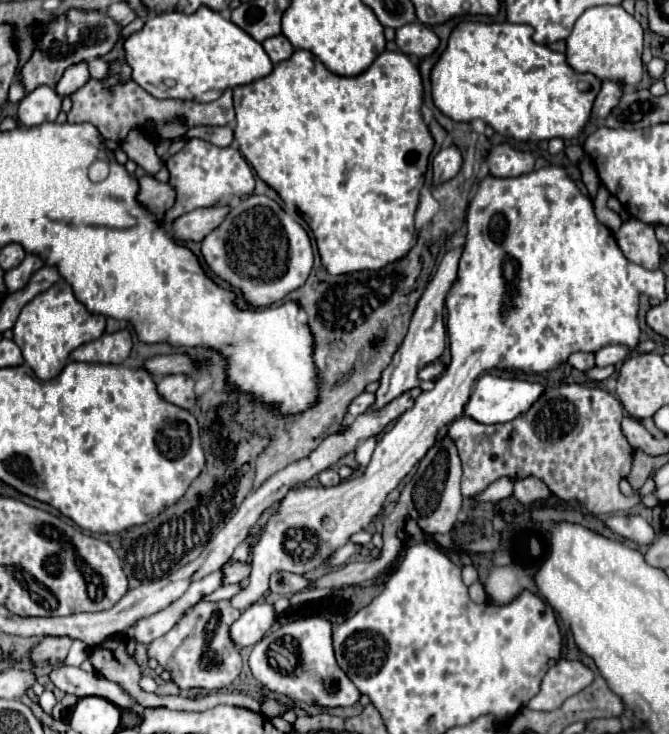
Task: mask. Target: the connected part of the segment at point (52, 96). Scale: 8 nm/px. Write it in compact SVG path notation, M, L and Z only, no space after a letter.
M40 86L26 94L18 104L18 120L24 126L38 126L44 122L54 122L60 112L62 98L50 86Z

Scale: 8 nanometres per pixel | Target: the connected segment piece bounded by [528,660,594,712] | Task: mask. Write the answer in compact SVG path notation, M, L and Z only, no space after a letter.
M560 660L556 666L552 666L544 680L542 688L536 698L528 702L528 708L550 712L556 710L560 704L564 704L566 698L574 696L576 692L584 690L588 684L592 684L594 672L586 668L578 660Z

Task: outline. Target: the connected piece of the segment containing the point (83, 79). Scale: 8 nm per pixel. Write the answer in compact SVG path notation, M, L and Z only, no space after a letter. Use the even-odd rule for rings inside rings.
M86 62L70 66L64 72L62 80L58 82L58 94L60 96L72 96L72 92L80 90L88 80L90 80L90 74L88 74L88 64Z

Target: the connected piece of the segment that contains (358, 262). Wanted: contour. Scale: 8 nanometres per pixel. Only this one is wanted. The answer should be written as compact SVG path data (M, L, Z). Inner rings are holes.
M296 50L292 54L292 58L276 64L272 74L268 74L266 78L256 80L248 86L234 88L234 108L236 108L234 136L240 144L240 152L252 164L256 174L270 188L274 188L282 200L292 200L294 206L298 208L298 212L302 212L304 216L310 218L310 230L314 234L322 266L330 274L338 276L338 274L348 274L348 272L358 272L358 270L380 270L386 264L402 260L410 252L410 248L416 244L418 232L414 226L414 214L418 208L424 174L428 170L428 160L430 160L430 154L434 148L434 138L420 114L420 106L422 106L422 78L420 78L418 68L414 66L410 56L406 56L402 52L388 52L388 50L382 52L366 72L362 72L360 76L352 76L352 78L336 76L330 70L326 70L326 66L314 54L310 54L306 50Z

